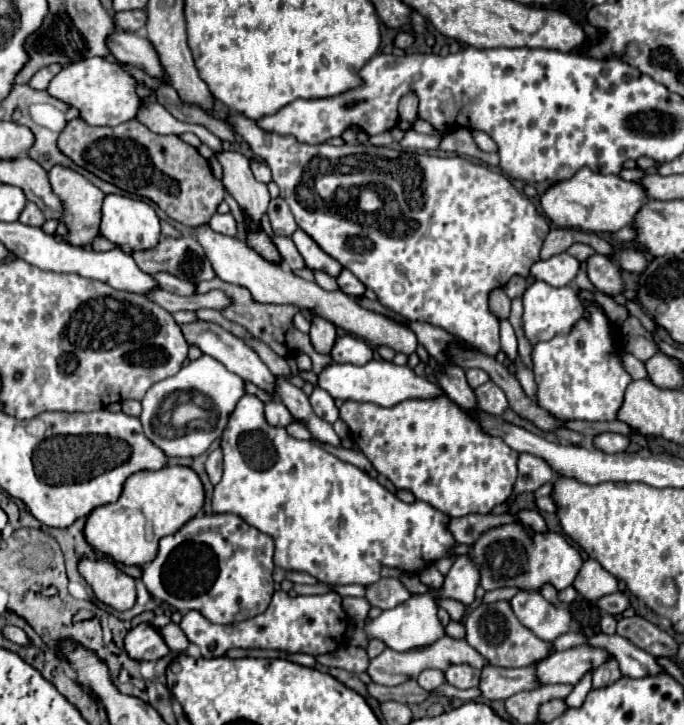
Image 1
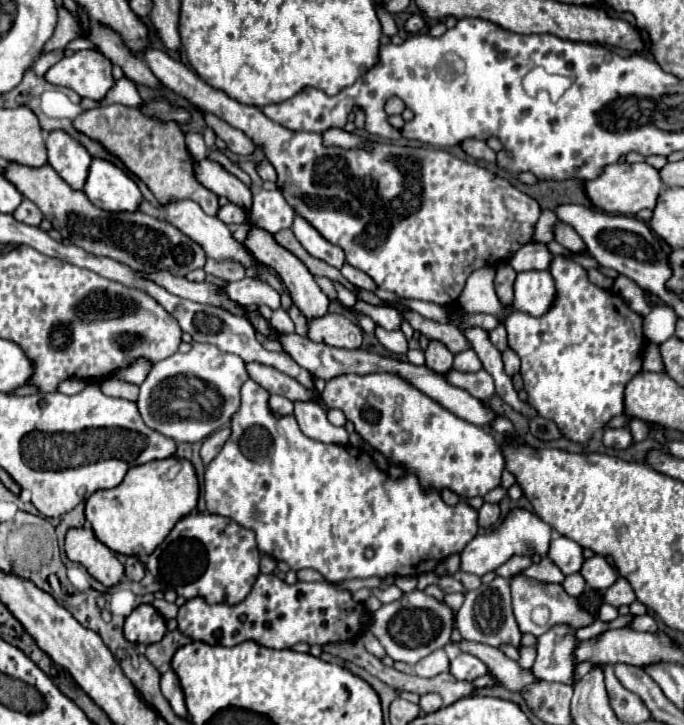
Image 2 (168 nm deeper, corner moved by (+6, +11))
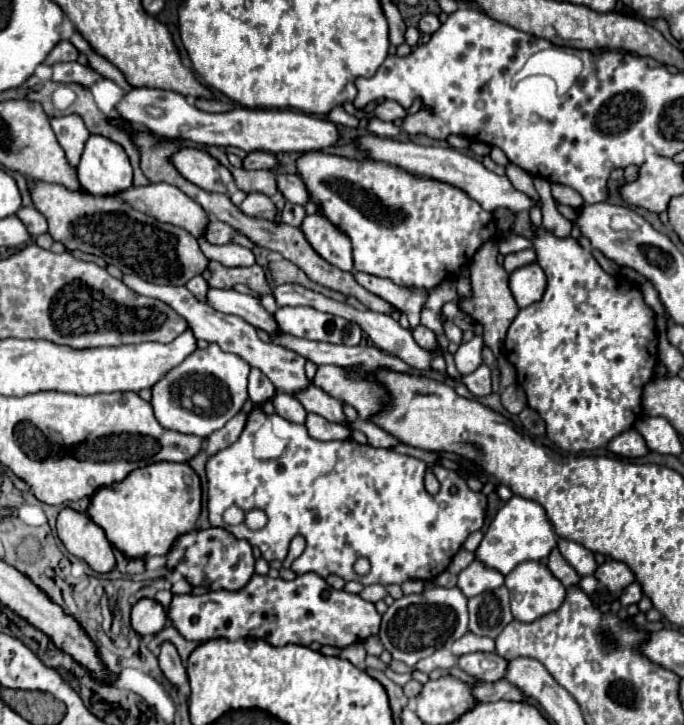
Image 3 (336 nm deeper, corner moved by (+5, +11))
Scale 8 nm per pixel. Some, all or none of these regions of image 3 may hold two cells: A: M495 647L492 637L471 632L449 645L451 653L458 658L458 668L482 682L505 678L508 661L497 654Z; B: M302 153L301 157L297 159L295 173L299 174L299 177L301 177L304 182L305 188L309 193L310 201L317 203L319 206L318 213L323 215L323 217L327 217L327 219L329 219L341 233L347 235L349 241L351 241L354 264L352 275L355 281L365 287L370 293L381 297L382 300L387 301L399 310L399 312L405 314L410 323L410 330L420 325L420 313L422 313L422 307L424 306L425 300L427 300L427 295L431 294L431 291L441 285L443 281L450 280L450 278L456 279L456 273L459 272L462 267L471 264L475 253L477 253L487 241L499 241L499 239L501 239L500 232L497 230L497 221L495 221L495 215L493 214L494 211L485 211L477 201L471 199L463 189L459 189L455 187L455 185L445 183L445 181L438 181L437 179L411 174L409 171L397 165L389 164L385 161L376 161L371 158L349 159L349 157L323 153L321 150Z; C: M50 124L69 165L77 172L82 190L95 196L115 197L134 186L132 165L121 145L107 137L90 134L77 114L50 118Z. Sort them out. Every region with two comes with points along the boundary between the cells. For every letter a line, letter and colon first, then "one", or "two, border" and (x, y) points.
A: two, border (495, 652), (468, 652), (458, 658)
B: two, border (354, 270), (361, 270), (369, 274), (389, 278), (396, 284), (422, 289), (427, 294)
C: two, border (90, 134), (84, 143), (84, 149), (80, 155), (76, 170)

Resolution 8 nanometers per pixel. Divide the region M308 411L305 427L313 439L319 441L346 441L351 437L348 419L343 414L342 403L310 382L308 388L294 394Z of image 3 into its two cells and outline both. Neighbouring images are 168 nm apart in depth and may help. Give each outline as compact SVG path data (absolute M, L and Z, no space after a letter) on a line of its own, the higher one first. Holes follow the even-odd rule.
M310 382L308 388L301 389L301 392L295 393L294 396L308 413L317 413L327 421L349 425L348 419L343 414L342 403L317 388L314 382Z
M308 413L304 425L309 435L319 441L346 441L352 433L349 426L327 421L317 413Z

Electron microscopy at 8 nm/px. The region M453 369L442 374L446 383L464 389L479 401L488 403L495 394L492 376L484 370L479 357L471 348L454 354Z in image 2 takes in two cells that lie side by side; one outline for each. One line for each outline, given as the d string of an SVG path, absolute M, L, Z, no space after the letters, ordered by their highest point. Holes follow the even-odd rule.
M471 348L460 351L460 353L455 353L452 367L456 369L456 371L463 373L480 371L480 369L483 369L479 357Z
M450 369L441 375L446 383L458 389L464 389L469 395L475 397L479 401L488 403L495 394L495 384L490 373L484 369L480 371L463 373Z

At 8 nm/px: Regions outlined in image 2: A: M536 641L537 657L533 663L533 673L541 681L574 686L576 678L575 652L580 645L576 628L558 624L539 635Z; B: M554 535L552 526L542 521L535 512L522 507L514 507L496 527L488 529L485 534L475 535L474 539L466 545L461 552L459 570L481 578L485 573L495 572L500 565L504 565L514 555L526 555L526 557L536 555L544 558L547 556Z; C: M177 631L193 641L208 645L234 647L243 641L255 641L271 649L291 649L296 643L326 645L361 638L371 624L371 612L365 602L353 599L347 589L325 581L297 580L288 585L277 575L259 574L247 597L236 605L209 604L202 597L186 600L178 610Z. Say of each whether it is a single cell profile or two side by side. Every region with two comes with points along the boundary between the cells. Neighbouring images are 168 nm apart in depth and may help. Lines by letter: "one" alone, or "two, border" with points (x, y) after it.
A: one
B: one
C: one

